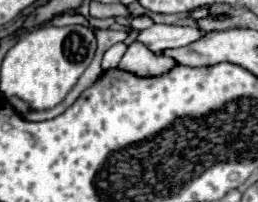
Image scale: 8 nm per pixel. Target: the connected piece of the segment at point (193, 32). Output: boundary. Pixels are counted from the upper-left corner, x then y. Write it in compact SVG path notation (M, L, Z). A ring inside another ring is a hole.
M152 25L138 35L138 41L144 43L152 53L160 55L164 49L178 49L198 41L202 37L198 27L190 25Z

